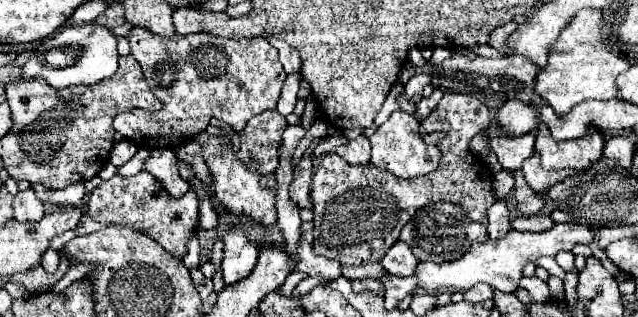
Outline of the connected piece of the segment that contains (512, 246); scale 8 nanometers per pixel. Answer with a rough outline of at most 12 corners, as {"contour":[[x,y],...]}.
{"contour":[[575,223],[509,231],[461,259],[421,261],[417,287],[465,291],[487,283],[515,293],[523,267],[589,245]]}

